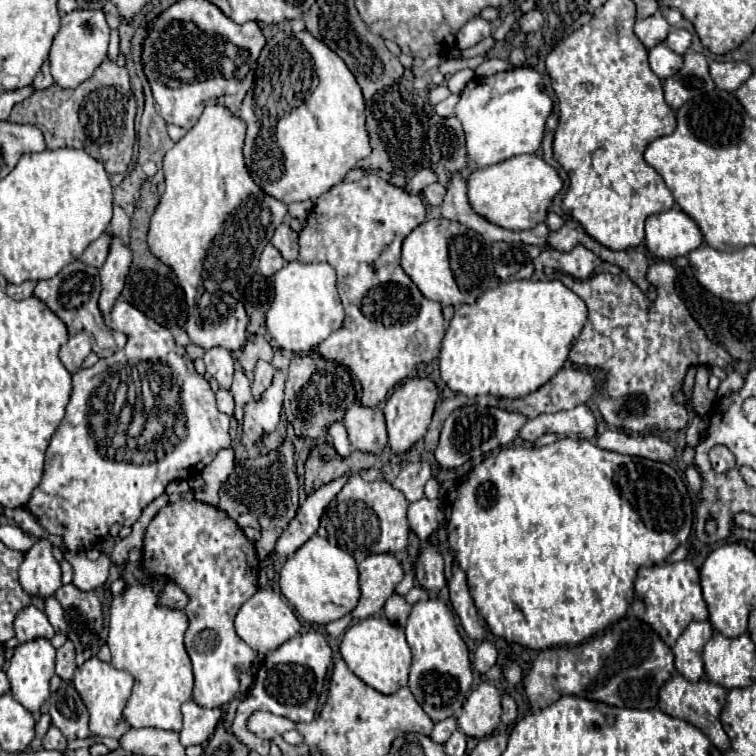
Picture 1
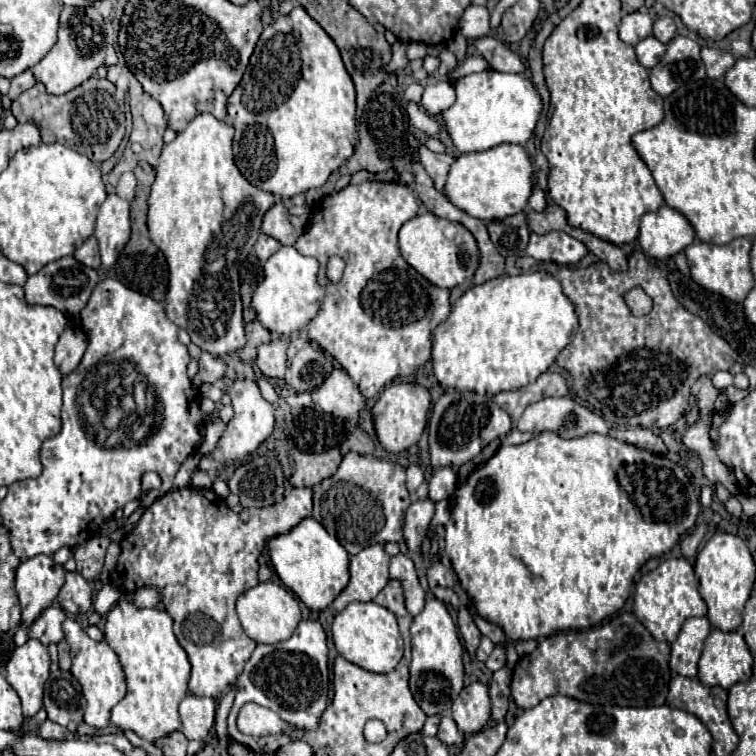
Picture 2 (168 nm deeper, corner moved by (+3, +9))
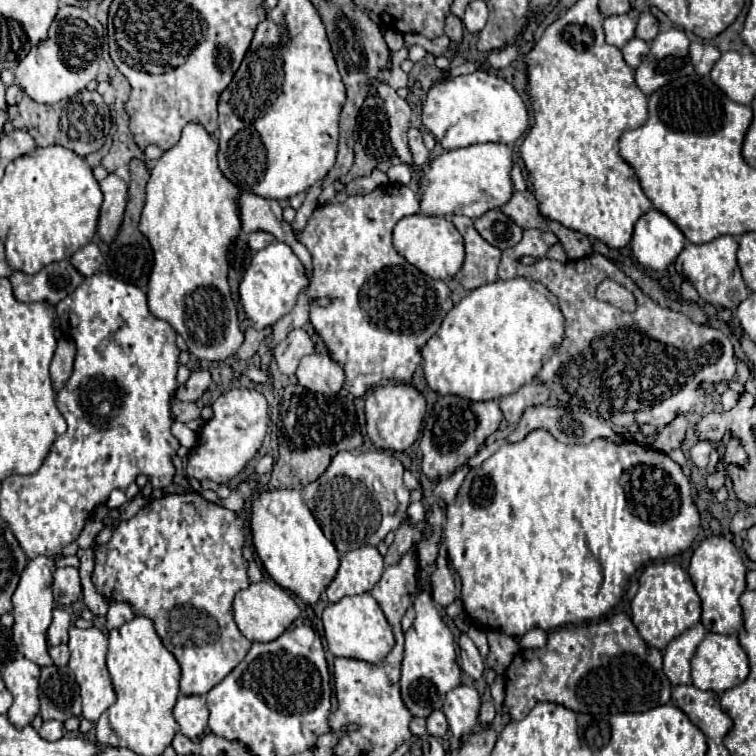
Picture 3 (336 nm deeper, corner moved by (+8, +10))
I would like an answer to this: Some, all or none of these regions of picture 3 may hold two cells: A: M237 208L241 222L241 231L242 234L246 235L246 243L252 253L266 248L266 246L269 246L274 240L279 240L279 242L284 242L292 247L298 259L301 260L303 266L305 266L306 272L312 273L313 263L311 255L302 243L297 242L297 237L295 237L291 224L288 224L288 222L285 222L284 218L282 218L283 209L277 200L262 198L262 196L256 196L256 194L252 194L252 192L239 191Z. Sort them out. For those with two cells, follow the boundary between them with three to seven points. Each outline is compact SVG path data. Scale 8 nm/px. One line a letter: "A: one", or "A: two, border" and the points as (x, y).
A: two, border (246, 236), (252, 231), (263, 230), (268, 231), (275, 239)

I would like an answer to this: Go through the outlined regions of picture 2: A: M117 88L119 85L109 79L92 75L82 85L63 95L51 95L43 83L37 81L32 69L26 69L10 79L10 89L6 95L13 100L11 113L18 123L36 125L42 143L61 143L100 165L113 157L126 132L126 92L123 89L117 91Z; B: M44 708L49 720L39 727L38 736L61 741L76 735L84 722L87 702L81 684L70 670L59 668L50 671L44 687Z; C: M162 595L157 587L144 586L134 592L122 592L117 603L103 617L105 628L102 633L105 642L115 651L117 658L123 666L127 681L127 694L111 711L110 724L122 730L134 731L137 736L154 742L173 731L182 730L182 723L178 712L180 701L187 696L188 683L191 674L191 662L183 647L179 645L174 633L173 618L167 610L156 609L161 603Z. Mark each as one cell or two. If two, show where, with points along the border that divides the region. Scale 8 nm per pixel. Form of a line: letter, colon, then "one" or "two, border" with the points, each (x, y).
A: two, border (38, 82), (24, 90), (13, 100)
B: two, border (49, 720), (58, 722), (67, 730), (69, 735)
C: two, border (134, 592), (133, 599), (137, 605), (154, 608)

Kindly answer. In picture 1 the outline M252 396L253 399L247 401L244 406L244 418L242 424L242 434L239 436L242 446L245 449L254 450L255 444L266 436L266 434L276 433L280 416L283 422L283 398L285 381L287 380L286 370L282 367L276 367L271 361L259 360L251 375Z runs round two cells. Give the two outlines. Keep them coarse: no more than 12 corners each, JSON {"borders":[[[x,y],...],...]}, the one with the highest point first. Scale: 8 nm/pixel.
{"borders":[[[259,360],[251,375],[254,400],[273,382],[277,369],[271,361]],[[278,367],[272,385],[244,406],[245,449],[276,433],[286,370]]]}

